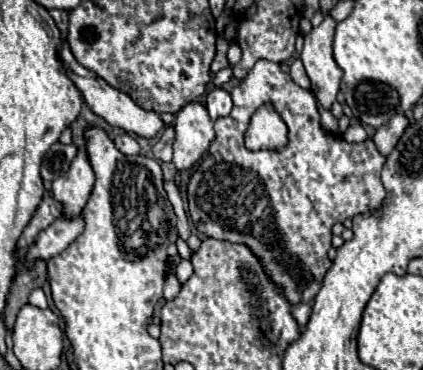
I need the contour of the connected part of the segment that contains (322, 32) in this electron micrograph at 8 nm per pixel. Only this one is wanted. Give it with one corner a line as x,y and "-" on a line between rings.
326,16
318,28
312,28
312,32
304,36
304,50
300,54
300,60
304,62
306,74
312,82
312,92
326,110
330,110
336,102
342,80
342,70
332,56
334,28
336,22

